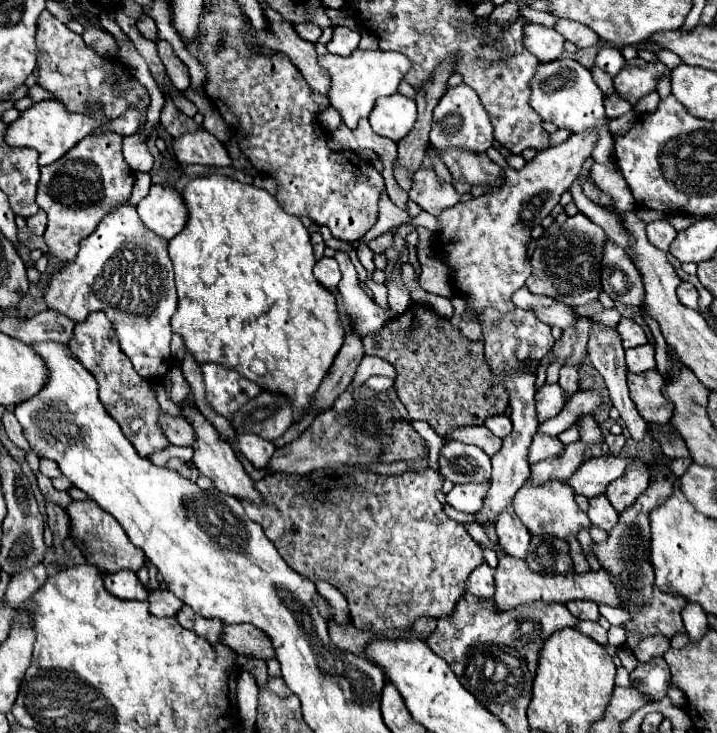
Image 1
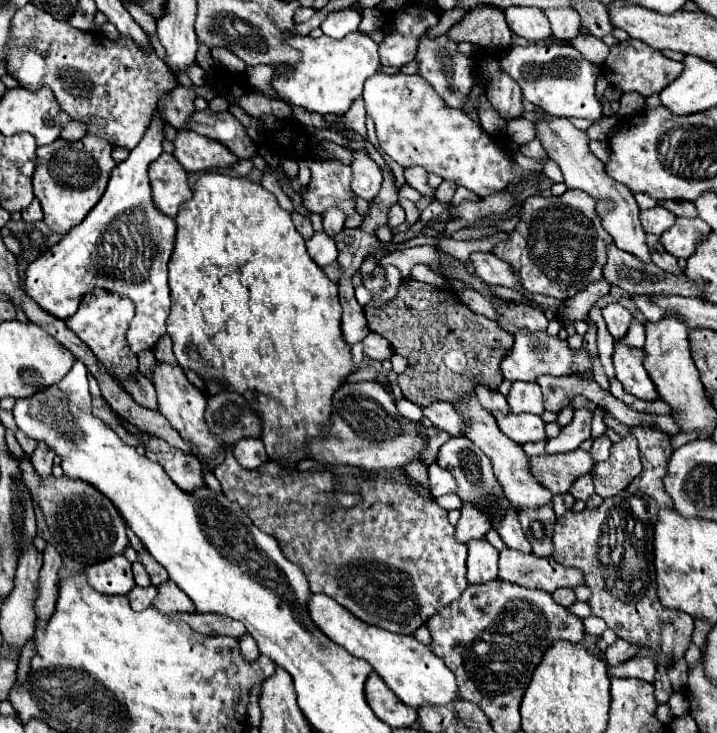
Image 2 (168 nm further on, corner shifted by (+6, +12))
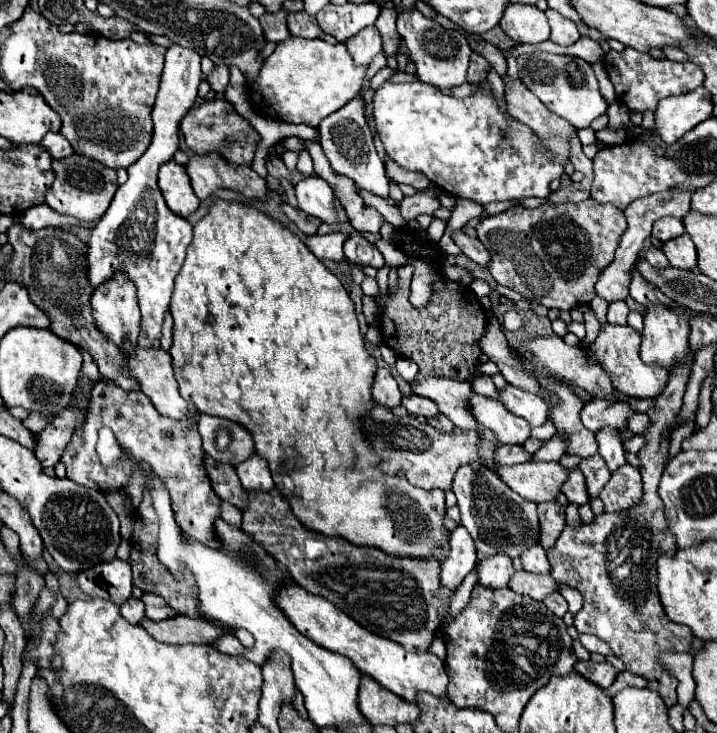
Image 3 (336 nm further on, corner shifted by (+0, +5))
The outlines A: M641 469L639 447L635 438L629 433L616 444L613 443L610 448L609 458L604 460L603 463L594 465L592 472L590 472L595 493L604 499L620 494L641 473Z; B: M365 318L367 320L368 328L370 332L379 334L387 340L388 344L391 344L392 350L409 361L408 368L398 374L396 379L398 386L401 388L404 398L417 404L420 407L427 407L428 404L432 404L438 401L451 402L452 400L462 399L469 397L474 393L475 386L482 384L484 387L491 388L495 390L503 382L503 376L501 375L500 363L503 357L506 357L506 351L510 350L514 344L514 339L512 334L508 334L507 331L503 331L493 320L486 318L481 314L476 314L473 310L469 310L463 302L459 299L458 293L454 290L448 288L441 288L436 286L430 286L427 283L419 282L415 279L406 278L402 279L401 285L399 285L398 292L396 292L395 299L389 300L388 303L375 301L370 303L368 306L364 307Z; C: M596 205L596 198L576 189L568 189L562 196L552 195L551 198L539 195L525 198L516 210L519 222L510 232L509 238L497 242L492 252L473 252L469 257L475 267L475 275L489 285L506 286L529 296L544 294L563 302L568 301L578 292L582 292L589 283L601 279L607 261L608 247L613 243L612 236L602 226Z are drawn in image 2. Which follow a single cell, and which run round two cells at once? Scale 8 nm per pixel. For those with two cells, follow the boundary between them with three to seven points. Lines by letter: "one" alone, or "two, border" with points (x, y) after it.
A: one
B: one
C: two, border (491, 252), (510, 265), (520, 280), (522, 290)

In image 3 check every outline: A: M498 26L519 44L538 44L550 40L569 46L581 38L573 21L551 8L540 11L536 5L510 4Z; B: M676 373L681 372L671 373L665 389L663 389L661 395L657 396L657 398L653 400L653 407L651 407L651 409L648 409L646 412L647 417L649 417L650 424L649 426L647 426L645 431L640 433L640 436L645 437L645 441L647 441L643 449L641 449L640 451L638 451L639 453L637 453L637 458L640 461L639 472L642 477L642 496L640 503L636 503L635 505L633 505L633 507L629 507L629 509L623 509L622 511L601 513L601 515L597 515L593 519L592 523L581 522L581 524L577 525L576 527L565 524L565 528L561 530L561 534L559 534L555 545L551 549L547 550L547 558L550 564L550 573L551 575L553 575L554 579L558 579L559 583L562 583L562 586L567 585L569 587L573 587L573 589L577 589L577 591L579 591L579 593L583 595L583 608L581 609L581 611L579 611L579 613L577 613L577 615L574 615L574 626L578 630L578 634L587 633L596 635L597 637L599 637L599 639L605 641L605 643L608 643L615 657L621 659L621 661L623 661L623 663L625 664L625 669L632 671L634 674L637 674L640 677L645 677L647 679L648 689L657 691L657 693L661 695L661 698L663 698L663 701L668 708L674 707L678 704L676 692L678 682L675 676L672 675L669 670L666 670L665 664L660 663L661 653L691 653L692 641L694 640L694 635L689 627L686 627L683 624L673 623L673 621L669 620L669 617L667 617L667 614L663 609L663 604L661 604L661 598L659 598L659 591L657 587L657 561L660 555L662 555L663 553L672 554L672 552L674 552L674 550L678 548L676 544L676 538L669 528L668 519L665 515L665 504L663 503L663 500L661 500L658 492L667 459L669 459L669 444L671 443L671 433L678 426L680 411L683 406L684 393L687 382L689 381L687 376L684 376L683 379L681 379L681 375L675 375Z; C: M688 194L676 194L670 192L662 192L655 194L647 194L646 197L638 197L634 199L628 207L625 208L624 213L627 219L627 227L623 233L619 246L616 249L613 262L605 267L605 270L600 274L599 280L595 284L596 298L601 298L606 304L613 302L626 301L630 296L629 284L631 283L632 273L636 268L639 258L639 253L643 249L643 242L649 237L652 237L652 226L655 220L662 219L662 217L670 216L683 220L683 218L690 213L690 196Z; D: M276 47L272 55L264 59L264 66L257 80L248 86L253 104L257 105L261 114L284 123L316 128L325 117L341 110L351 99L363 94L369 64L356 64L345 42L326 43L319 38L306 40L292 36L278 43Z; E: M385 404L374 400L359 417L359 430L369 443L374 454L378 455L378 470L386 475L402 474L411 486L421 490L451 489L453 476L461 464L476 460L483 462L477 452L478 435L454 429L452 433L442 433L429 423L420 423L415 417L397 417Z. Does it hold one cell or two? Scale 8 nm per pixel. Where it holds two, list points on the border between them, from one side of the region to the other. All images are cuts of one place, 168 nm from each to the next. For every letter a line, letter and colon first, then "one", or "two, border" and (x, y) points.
A: two, border (544, 11), (550, 27), (550, 39)
B: one
C: one
D: one
E: one

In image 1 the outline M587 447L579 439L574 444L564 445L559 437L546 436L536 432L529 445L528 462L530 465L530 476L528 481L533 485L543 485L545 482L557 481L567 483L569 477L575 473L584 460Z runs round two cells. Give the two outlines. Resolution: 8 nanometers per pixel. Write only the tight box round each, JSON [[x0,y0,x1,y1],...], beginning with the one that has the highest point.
[[529,432,565,465],[528,439,586,485]]

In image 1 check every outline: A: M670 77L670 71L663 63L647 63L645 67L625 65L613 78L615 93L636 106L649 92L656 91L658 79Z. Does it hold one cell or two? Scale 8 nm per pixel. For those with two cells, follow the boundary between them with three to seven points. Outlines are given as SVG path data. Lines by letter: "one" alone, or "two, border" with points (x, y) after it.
A: one

